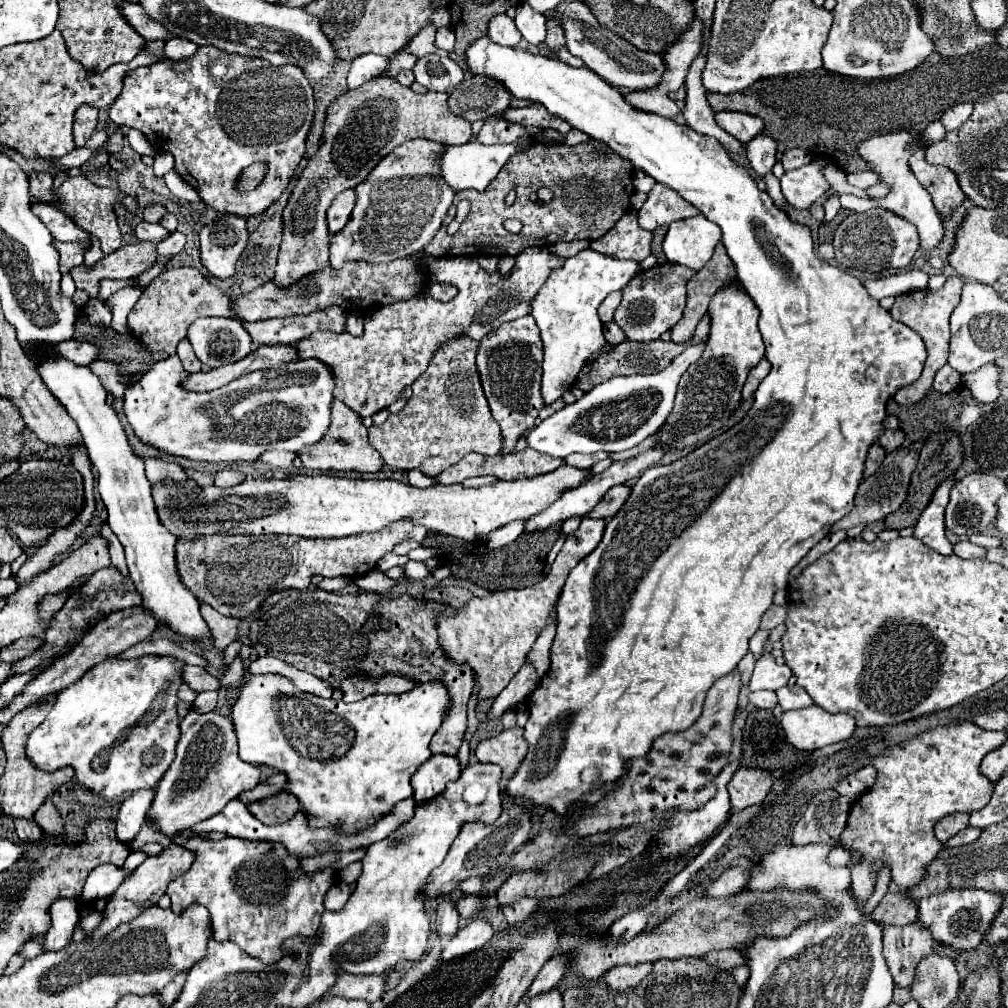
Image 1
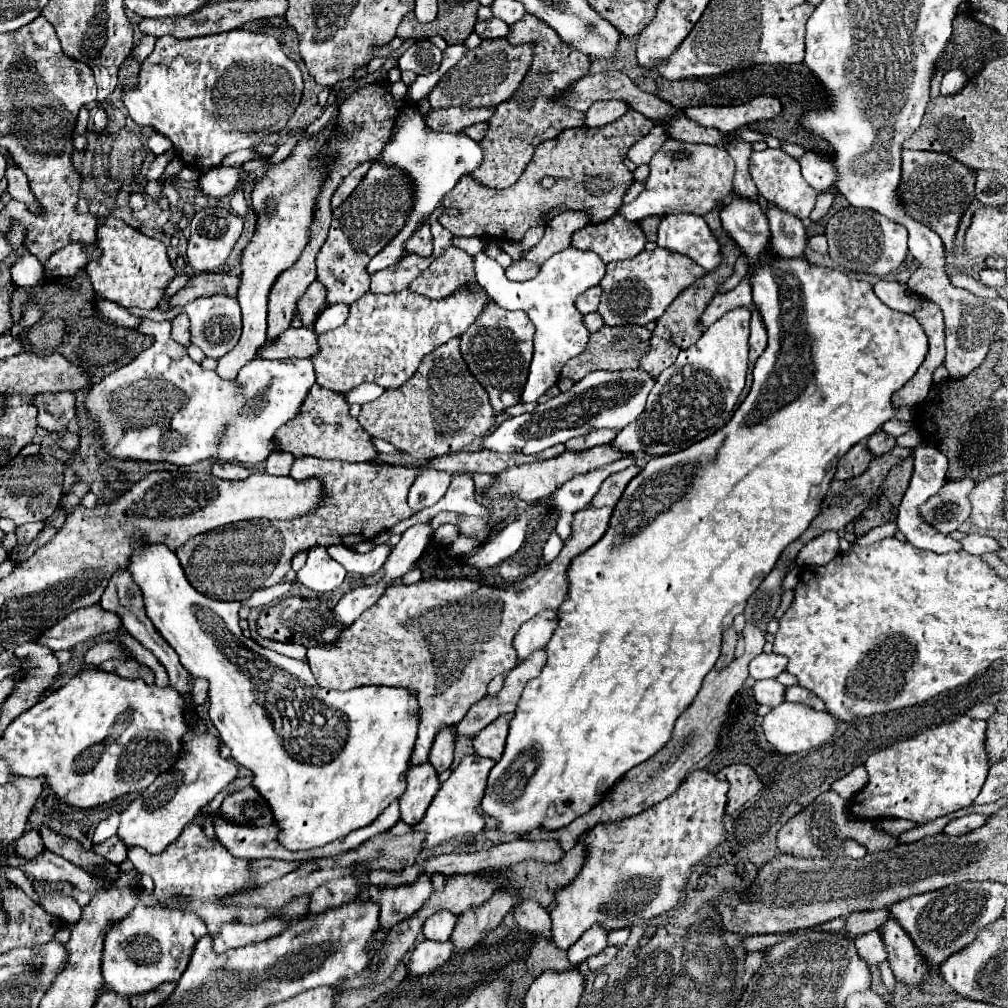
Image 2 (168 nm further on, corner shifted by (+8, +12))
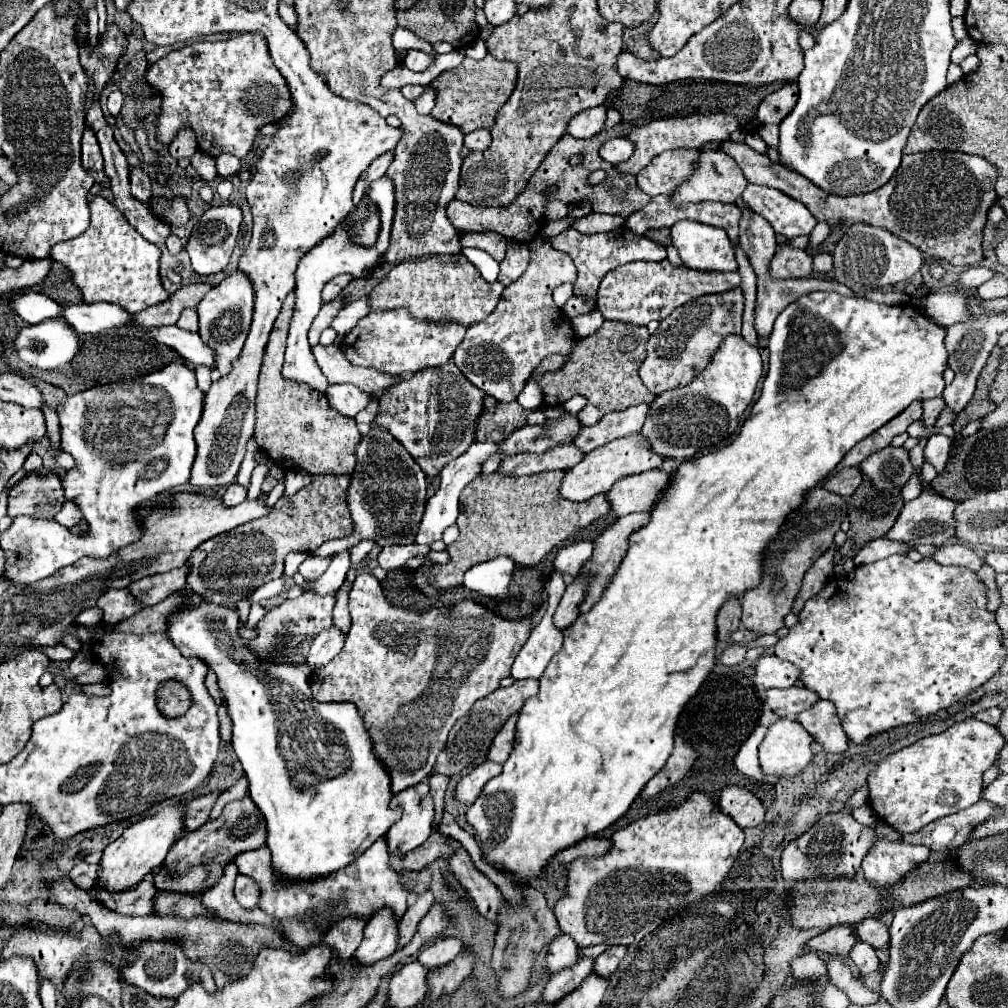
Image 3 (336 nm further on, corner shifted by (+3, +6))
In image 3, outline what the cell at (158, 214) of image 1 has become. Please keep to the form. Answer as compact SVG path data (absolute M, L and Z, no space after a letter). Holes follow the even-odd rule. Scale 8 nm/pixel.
M183 126L183 130L179 130L179 134L175 136L175 142L171 142L169 152L173 158L191 158L195 150L197 150L197 142L193 130Z

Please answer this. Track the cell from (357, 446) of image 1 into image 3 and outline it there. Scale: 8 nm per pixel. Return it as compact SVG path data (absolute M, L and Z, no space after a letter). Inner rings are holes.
M291 292L283 302L281 314L275 320L269 342L265 346L255 400L257 404L255 438L259 442L259 448L287 472L303 470L309 474L351 474L357 462L355 446L361 440L355 420L339 414L337 410L331 410L327 396L323 392L317 392L301 382L291 382L281 374L293 304L295 294Z

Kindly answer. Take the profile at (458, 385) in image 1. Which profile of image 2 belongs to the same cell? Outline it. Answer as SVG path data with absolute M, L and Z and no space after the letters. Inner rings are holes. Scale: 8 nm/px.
M452 338L430 352L416 374L398 390L386 390L360 410L358 422L372 438L386 440L416 460L430 460L472 446L496 428L496 414L486 390L472 376L460 354L460 340Z

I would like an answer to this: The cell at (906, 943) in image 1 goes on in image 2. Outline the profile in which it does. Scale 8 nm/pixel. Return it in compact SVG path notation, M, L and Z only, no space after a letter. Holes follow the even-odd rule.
M878 930L866 932L866 934L858 936L858 938L856 938L856 948L858 948L858 954L860 954L868 964L880 966L882 962L888 960L888 956L886 956L886 946L882 946L882 936L880 936Z

